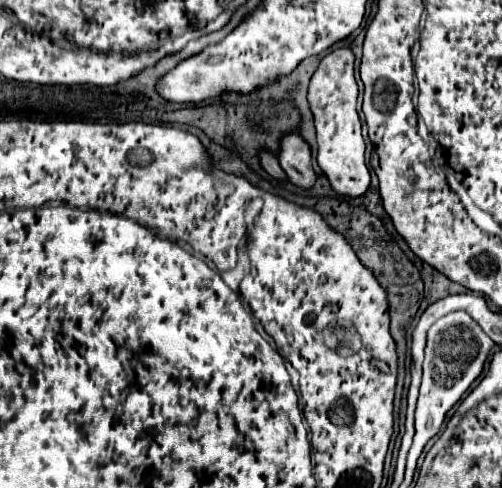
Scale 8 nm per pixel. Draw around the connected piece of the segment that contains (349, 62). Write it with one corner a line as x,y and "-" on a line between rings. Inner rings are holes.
338,48
320,60
308,86
308,104
314,116
318,140
318,166
328,176
332,188
342,196
362,196
370,186
370,172
364,158
364,138
360,134
360,116
356,112
358,84
354,78
354,52

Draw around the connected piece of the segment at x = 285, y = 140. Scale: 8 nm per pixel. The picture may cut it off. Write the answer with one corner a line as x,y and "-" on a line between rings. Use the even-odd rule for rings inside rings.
296,132
282,134
280,140
280,154
278,154
280,168
286,172
288,180
302,188
310,188
316,180
310,156
310,144

